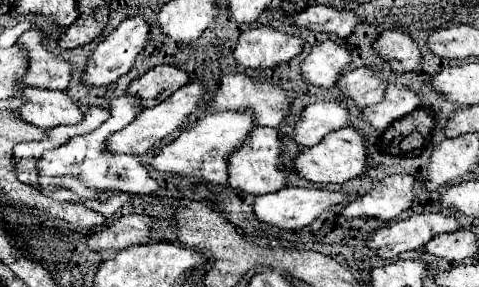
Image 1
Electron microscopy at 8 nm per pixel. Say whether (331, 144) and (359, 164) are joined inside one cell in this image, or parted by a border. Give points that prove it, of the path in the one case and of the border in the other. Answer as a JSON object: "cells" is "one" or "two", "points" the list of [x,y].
{"cells":"one","points":[[350,158]]}

